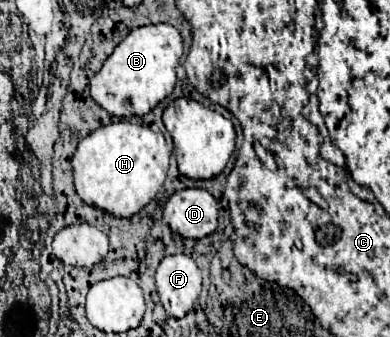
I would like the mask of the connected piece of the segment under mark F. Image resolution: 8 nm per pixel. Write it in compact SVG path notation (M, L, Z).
M187 254L165 256L155 272L157 294L173 318L183 318L199 298L201 270Z

